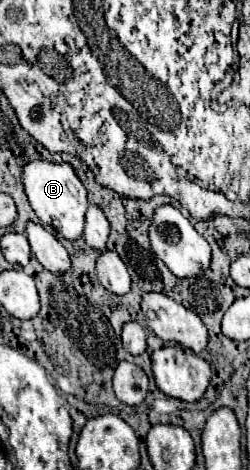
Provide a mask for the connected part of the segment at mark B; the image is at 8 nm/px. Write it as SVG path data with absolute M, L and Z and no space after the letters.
M33 160L23 170L23 186L29 196L31 208L39 216L41 224L51 226L65 240L77 240L83 236L85 212L89 208L87 190L69 164L51 164L47 160Z

